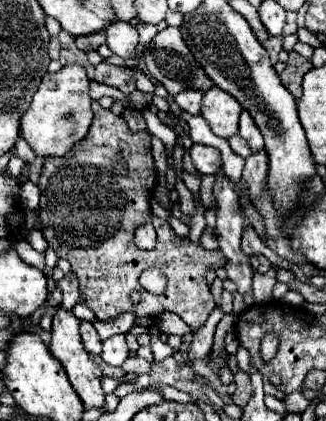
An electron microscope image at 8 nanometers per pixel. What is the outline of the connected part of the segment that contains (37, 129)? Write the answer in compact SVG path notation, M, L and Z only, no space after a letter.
M66 65L56 73L46 73L26 113L20 117L20 135L38 157L62 157L70 147L82 141L90 129L94 113L90 109L86 69L80 65Z

